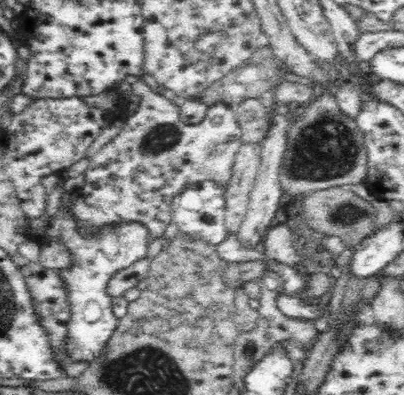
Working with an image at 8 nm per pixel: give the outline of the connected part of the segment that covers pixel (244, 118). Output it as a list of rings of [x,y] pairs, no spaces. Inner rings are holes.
[[[246,99],[233,107],[241,128],[241,142],[262,142],[270,130],[271,107],[259,99]]]

